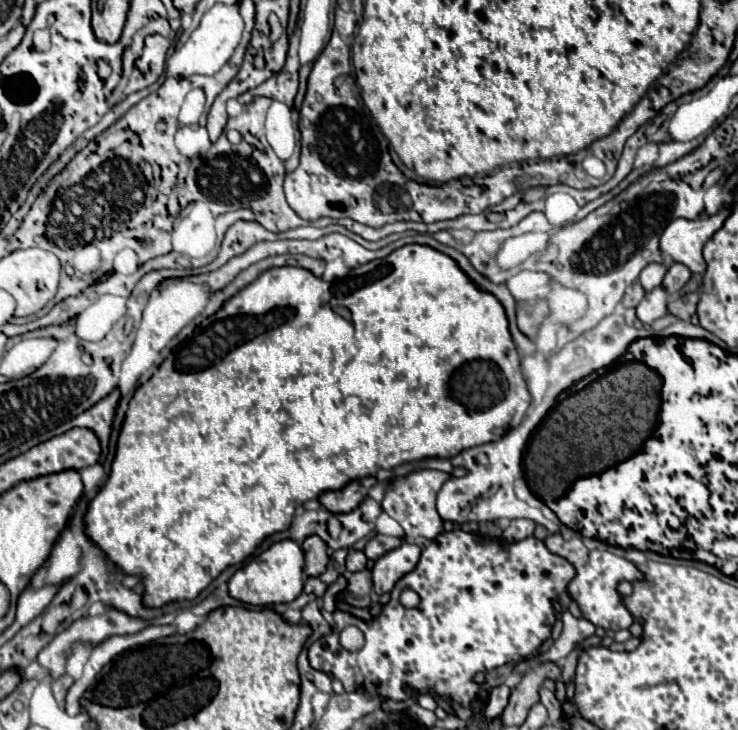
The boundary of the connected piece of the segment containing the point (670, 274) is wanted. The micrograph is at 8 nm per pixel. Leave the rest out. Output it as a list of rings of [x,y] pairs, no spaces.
[[[672,264],[672,266],[668,268],[664,280],[662,280],[662,286],[664,286],[664,290],[666,290],[668,294],[674,294],[674,292],[678,292],[678,290],[690,280],[690,276],[692,276],[692,274],[690,274],[690,270],[688,270],[686,266]]]

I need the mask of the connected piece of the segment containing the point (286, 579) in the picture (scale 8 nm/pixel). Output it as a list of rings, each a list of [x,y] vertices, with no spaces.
[[[282,540],[272,544],[268,550],[248,560],[230,580],[230,596],[252,606],[268,606],[280,602],[292,602],[304,586],[304,552],[294,540]]]

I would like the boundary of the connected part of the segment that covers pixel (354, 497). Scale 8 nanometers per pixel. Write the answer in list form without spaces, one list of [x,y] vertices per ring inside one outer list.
[[[354,480],[348,486],[340,488],[340,490],[332,490],[332,492],[324,492],[318,502],[330,510],[332,514],[344,514],[348,510],[354,510],[360,502],[362,502],[364,494],[360,492],[360,482]]]

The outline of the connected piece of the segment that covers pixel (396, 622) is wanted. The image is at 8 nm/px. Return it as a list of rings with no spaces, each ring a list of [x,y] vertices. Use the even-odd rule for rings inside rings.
[[[464,530],[442,532],[422,550],[416,570],[400,578],[392,590],[390,602],[382,606],[376,618],[364,622],[350,612],[334,612],[334,630],[308,648],[310,666],[340,680],[346,692],[368,690],[368,694],[386,700],[408,700],[418,694],[438,694],[446,702],[458,702],[468,708],[480,690],[474,687],[476,672],[488,672],[530,656],[550,636],[552,624],[556,622],[552,600],[566,592],[568,578],[572,578],[572,574],[576,574],[574,566],[566,558],[552,554],[544,542],[534,536],[506,544],[480,534],[468,534]],[[404,586],[412,588],[420,596],[420,604],[412,610],[398,602]],[[348,624],[354,624],[364,632],[366,642],[358,652],[348,652],[340,646],[340,632]]]

